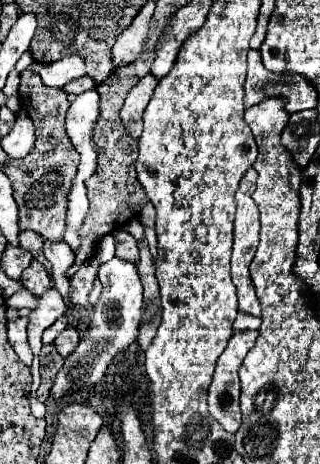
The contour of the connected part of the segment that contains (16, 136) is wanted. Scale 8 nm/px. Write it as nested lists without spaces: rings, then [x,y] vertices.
[[[21,113],[15,121],[15,127],[9,131],[9,135],[1,139],[1,147],[11,159],[23,159],[31,153],[33,145],[35,145],[33,121],[25,113]]]

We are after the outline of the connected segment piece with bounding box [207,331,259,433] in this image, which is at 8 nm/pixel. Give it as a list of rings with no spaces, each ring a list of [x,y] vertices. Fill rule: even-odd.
[[[237,331],[229,339],[227,349],[217,361],[213,383],[209,387],[209,411],[223,425],[225,431],[235,433],[241,425],[239,411],[239,367],[255,345],[259,331]]]

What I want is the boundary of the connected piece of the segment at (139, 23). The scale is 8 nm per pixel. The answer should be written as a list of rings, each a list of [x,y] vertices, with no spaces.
[[[147,1],[147,5],[143,5],[143,9],[139,11],[139,15],[135,17],[135,21],[127,27],[127,31],[123,31],[115,45],[113,45],[113,63],[119,65],[129,65],[133,63],[139,53],[143,51],[145,39],[149,35],[149,25],[151,25],[151,17],[155,11],[155,1]]]

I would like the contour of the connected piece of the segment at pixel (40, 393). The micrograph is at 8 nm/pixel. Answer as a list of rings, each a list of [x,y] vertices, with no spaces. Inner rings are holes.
[[[53,343],[43,345],[43,349],[39,353],[39,359],[41,359],[41,385],[37,389],[37,397],[41,401],[45,401],[49,397],[49,391],[51,391],[53,383],[55,383],[55,375],[63,367],[65,359],[57,353],[57,349],[55,349]]]

